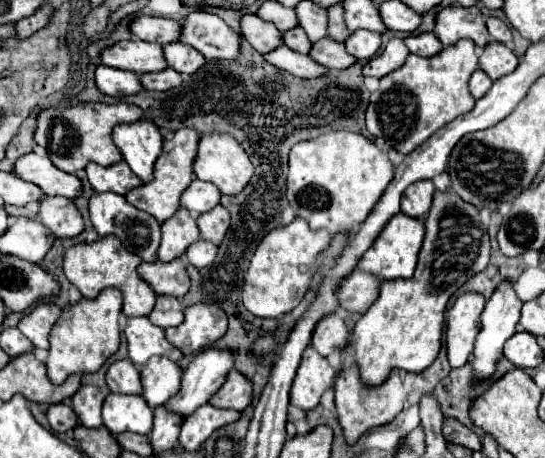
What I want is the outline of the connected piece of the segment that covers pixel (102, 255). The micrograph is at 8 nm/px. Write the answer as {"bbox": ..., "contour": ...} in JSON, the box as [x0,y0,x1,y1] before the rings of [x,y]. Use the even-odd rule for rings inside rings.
{"bbox":[64,235,156,317],"contour":[[[106,235],[100,237],[92,243],[78,243],[72,245],[66,255],[64,255],[64,275],[68,277],[70,283],[74,283],[80,293],[88,299],[96,297],[102,289],[106,287],[118,287],[124,295],[124,305],[122,305],[122,313],[126,317],[142,317],[148,315],[156,303],[156,295],[150,289],[150,285],[138,275],[138,265],[140,265],[140,257],[136,253],[130,253],[114,235]]]}

